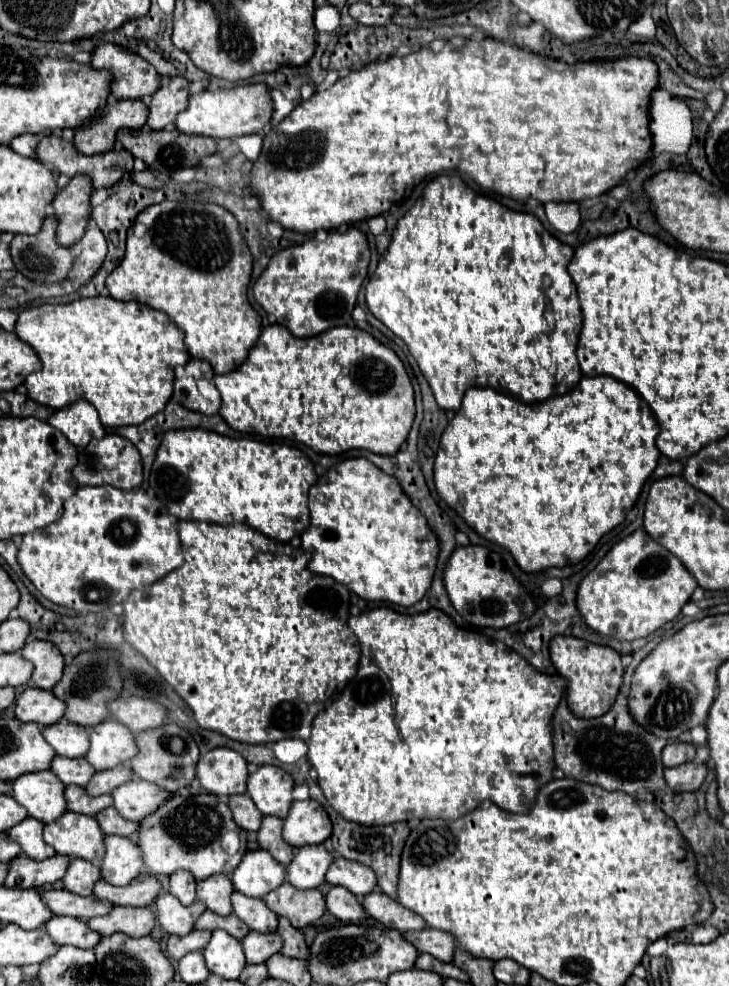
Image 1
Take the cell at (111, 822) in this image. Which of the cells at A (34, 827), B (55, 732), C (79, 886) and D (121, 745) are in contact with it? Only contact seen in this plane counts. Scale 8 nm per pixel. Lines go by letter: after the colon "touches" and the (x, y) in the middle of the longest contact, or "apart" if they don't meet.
A: apart
B: apart
C: apart
D: apart

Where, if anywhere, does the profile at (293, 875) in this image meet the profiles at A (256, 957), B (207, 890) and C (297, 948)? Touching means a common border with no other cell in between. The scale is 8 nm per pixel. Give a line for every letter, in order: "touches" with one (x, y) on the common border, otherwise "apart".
A: apart
B: apart
C: apart

